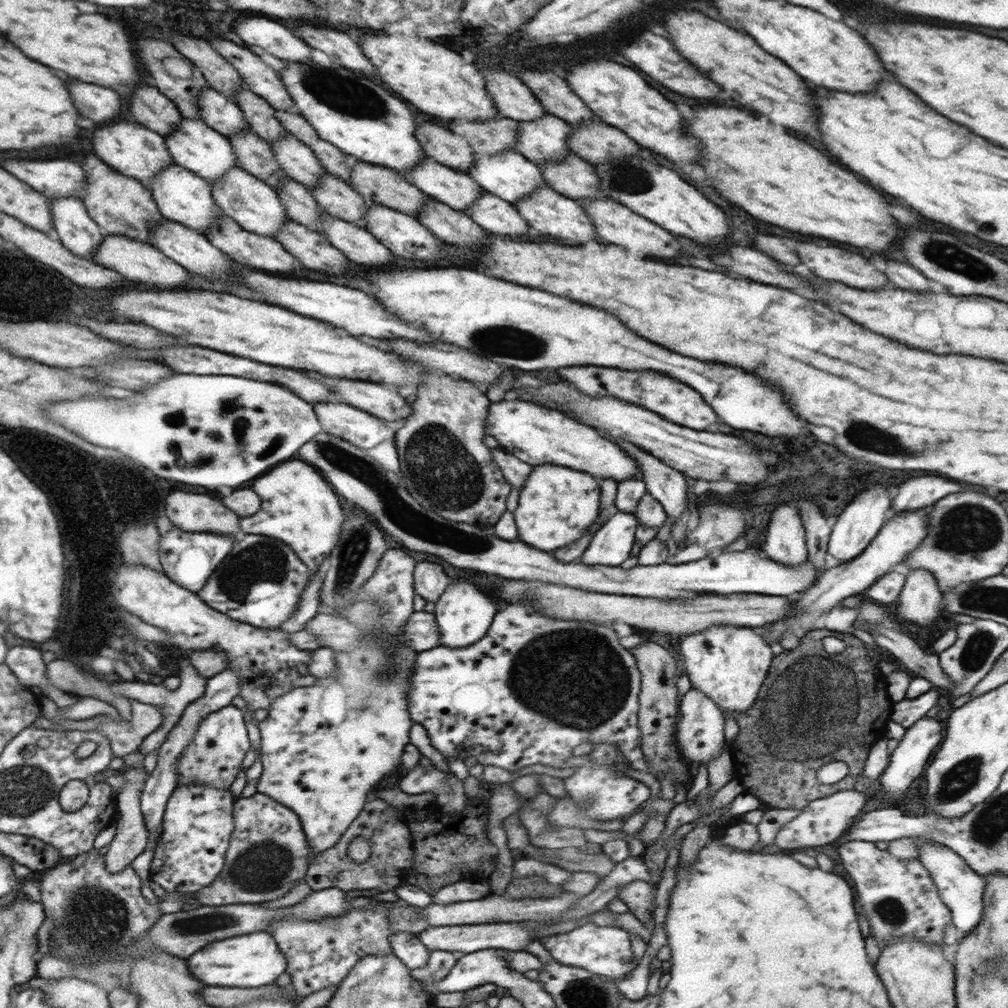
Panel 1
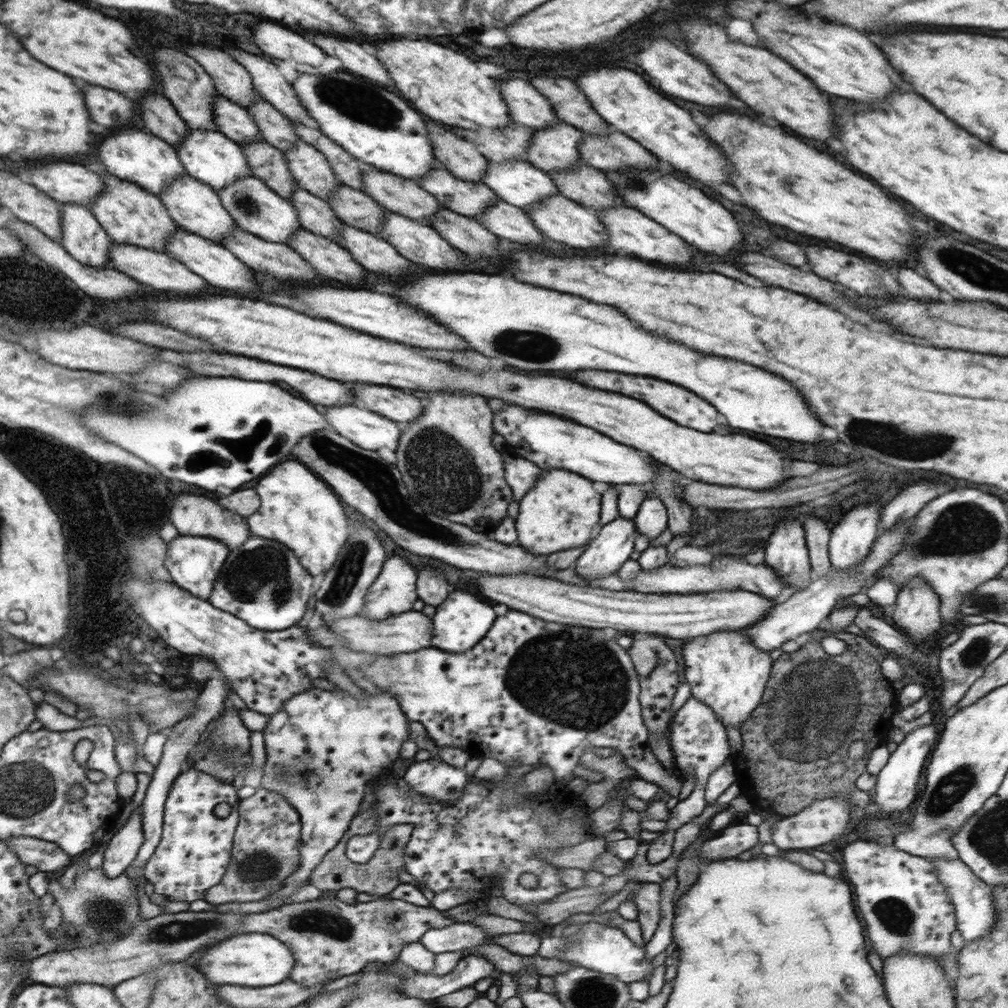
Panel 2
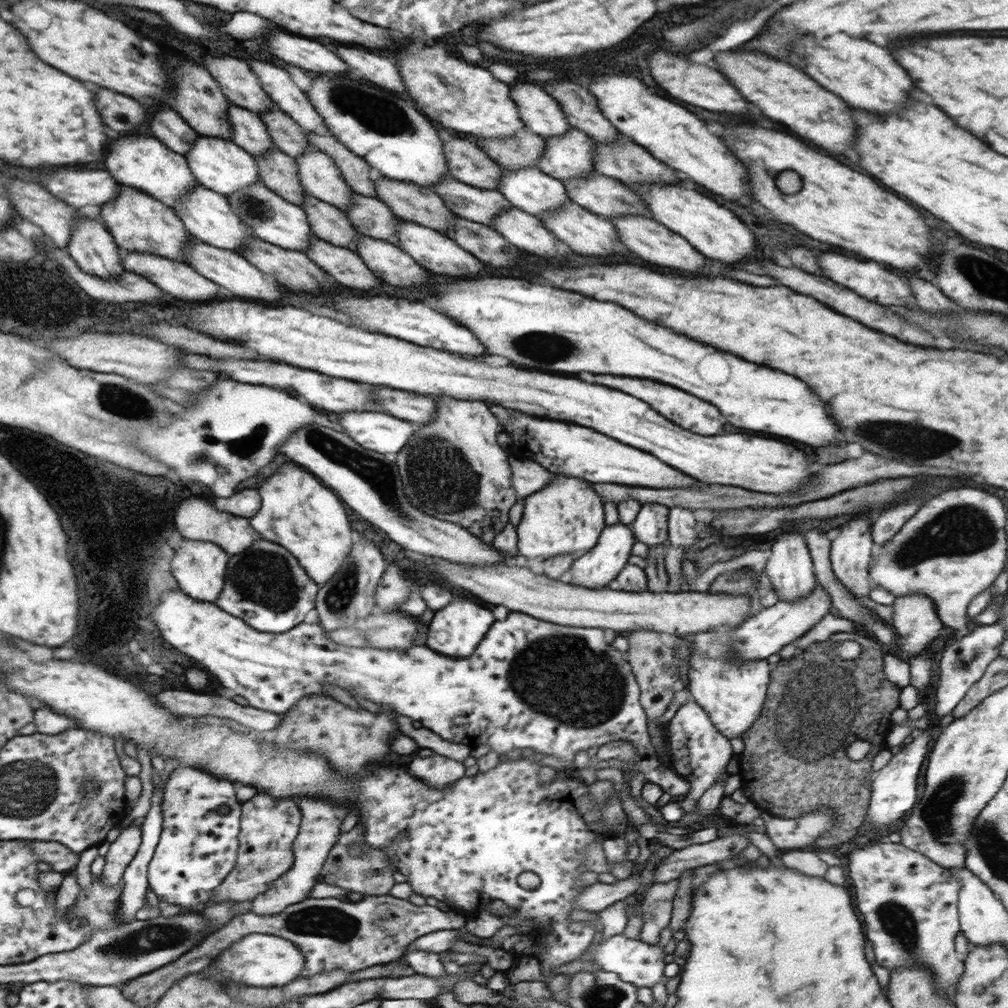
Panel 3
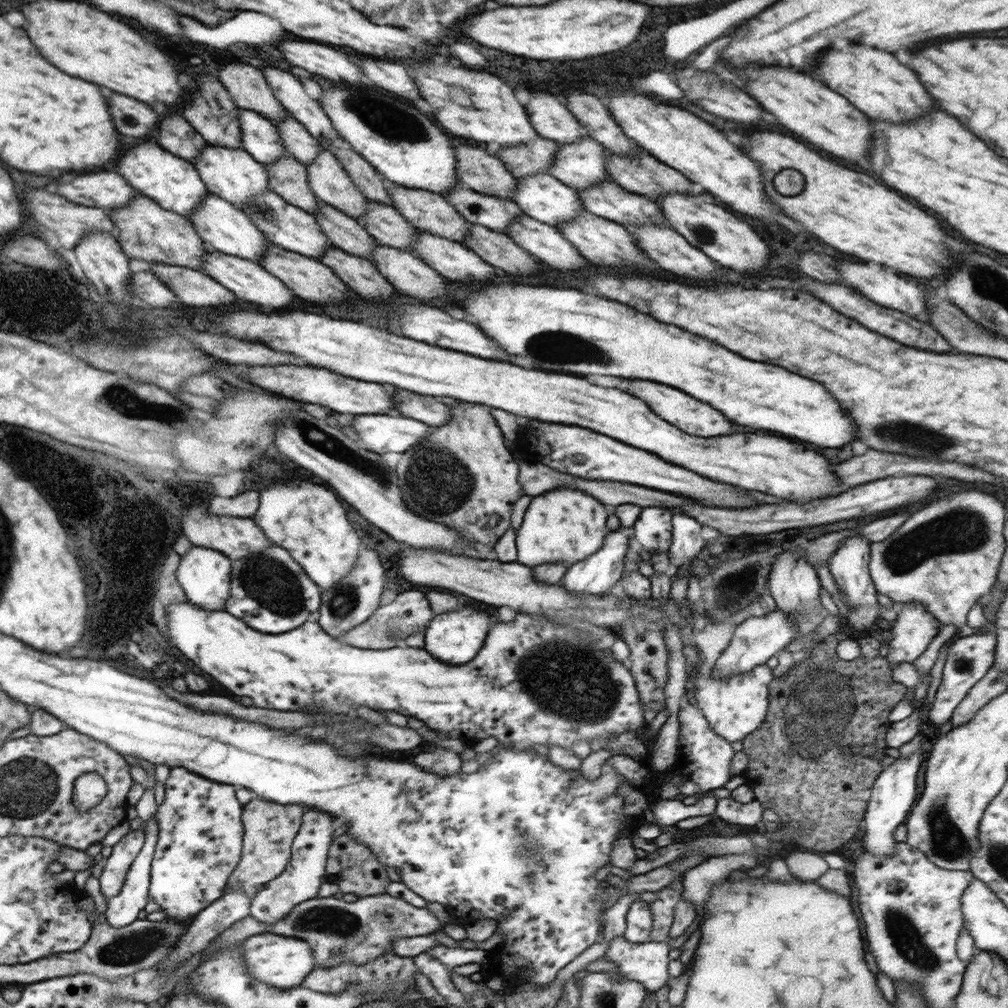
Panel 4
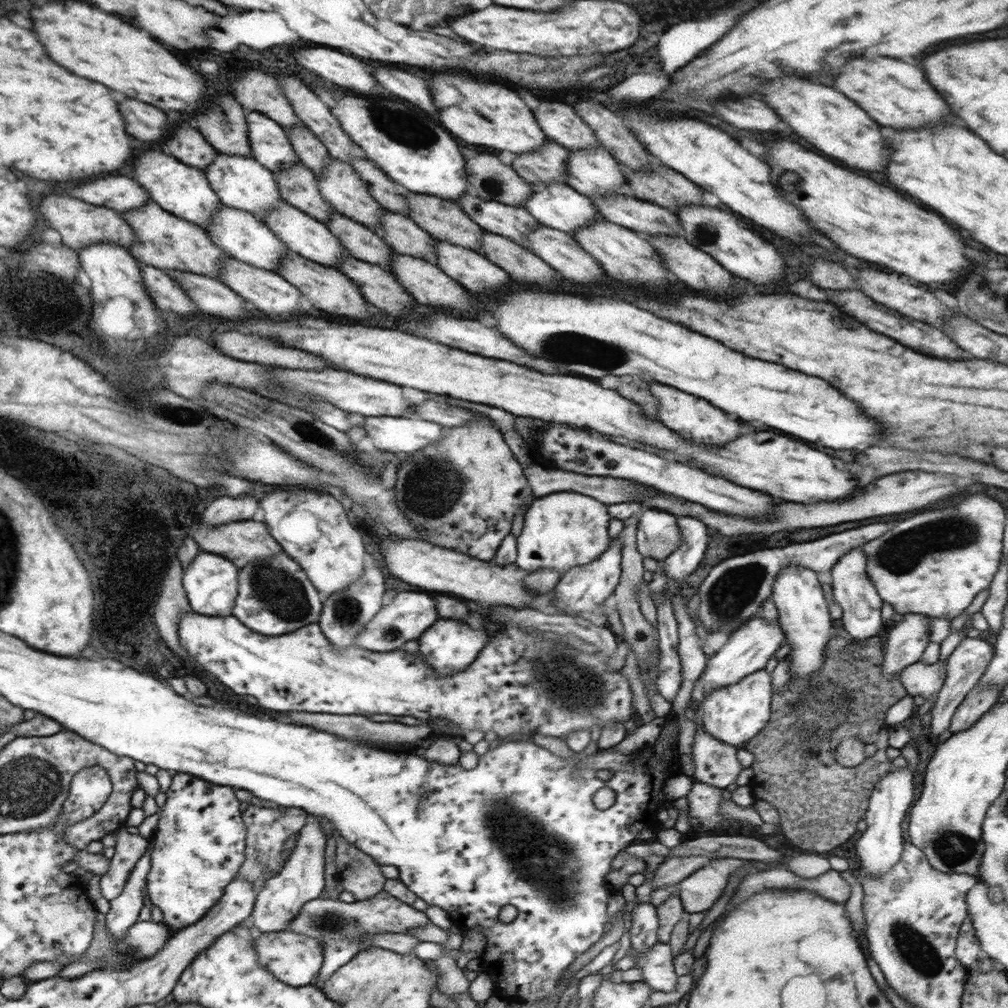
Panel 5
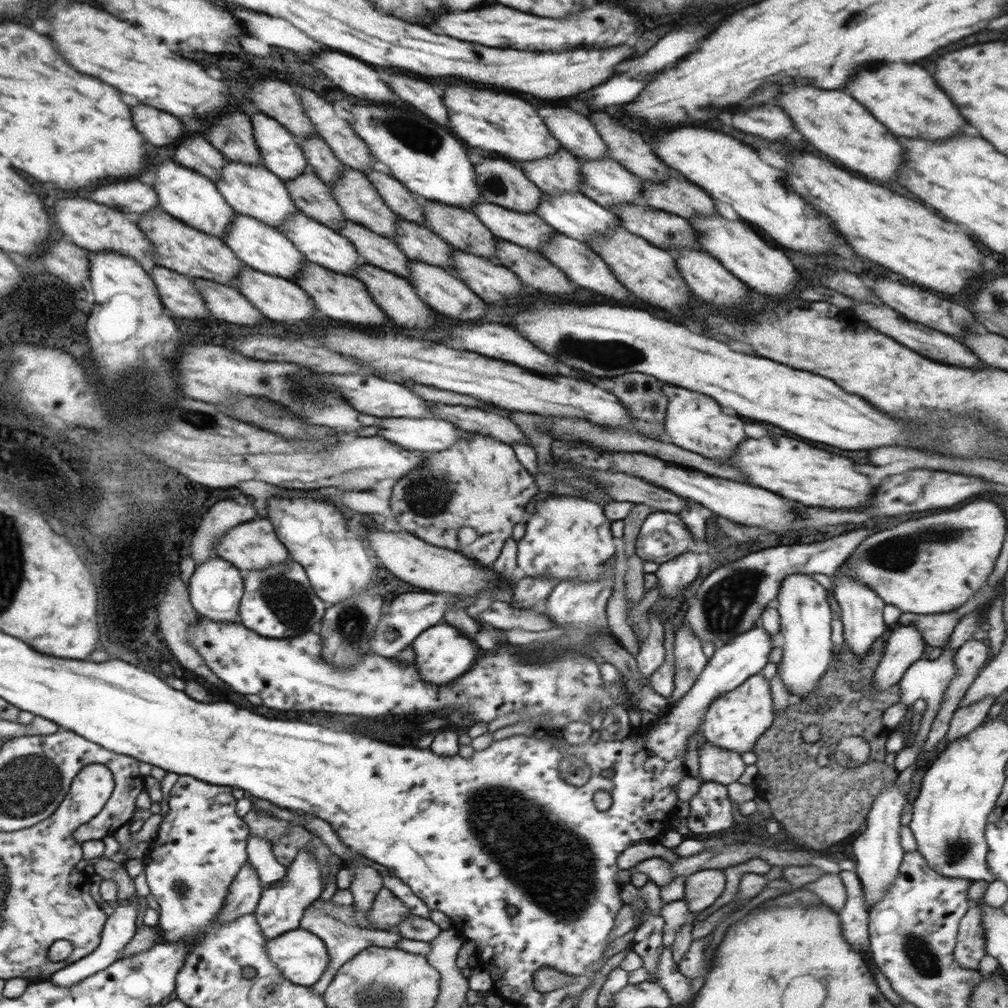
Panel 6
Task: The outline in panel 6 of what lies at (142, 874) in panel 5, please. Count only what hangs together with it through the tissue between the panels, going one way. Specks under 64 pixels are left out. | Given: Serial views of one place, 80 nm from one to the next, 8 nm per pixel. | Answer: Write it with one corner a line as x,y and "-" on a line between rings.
137,895
127,898
127,901
117,899
117,905
114,913
106,919
106,924
101,934
101,944
89,954
88,957
81,958
76,962
71,962
68,966
61,968
51,975
49,980
58,986
72,986
73,984
82,982
88,976
92,976
105,968
108,968
113,962
118,960
120,951
130,942
130,939
136,932
136,915
138,914
138,897

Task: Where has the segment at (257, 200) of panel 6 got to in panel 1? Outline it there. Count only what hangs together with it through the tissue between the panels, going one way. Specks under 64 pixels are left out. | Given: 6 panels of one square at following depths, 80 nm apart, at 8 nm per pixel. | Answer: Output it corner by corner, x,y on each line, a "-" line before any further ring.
186,118
180,123
181,129
165,136
166,149
171,154
174,162
181,167
194,171
198,176
205,178
210,184
232,167
240,167
237,163
234,149
226,135
220,134
207,126
202,120

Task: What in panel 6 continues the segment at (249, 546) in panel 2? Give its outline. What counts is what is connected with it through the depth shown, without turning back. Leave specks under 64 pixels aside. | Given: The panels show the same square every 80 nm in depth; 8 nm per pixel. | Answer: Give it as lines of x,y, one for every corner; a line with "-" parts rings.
292,559
262,570
249,570
244,574
244,583
240,622
262,637
291,640
305,630
319,627
326,614
328,604
314,592
304,567

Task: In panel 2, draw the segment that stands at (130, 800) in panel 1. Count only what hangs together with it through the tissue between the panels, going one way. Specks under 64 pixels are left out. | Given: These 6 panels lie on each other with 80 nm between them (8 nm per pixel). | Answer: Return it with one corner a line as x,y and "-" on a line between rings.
138,809
131,812
122,828
115,831
104,853
102,870
108,877
126,872
144,842
142,816

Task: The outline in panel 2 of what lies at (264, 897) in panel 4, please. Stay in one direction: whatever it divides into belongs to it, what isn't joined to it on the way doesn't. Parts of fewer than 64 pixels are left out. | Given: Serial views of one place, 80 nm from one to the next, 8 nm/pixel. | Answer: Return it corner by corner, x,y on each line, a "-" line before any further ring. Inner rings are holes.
310,687
301,693
292,695
289,699
286,699
283,702
282,708
277,710
274,714
269,715
268,722
263,728
262,732
264,734
264,744
266,745
266,763
264,766
263,776
261,778
261,787
263,789
282,795
297,811
301,820
301,863
298,870
294,872
292,877
286,878
286,883
284,883
284,889
271,894
267,900
276,904
276,906
282,906
283,902
287,900
288,896
294,893
297,889
310,884
310,873
314,870
314,867
324,858
324,855
332,850
334,846
338,844
338,841
344,836
346,830
350,826
351,820
355,817
360,804
362,804
362,799
364,798
364,790
368,786
369,782
372,782
374,778
380,776
380,772
384,768
388,768
398,757
400,753
400,747
402,744
406,743
410,739
408,734
409,723
407,722
407,716
404,714
402,707
398,704
398,700
394,700
392,694
388,692
380,692
380,694
368,694
368,691
363,690
365,694
364,700
358,700
354,695
351,695
348,691
344,691
340,688
333,690
325,690
316,687
-
295,772
301,774
301,772
309,772
307,775
304,775
301,779
297,779
-
289,774
283,777
281,775

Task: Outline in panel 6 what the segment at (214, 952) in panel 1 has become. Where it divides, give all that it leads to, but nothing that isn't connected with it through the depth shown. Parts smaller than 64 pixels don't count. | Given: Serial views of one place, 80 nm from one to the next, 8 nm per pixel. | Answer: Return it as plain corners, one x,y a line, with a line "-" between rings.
300,928
280,933
276,938
266,938
265,949
268,958
276,965
281,974
300,986
311,987
316,984
329,963
324,941
317,934

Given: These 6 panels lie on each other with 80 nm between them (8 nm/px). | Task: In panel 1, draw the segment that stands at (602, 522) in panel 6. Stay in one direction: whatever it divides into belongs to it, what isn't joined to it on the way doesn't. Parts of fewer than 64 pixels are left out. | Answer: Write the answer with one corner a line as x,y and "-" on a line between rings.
535,466
524,481
518,506
513,512
520,541
546,552
577,541
599,516
599,481
586,472
562,466

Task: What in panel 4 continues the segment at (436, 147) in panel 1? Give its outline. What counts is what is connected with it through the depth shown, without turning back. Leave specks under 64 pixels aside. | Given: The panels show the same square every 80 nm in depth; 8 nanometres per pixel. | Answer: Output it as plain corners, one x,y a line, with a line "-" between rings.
455,142
454,146
459,184
482,194
513,200
518,180
501,159
469,144

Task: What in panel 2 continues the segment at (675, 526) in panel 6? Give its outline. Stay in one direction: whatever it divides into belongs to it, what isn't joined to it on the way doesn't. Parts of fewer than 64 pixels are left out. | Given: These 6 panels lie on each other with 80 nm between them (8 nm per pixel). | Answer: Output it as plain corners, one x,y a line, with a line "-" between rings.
645,498
633,518
638,533
655,539
667,526
667,508
656,498

